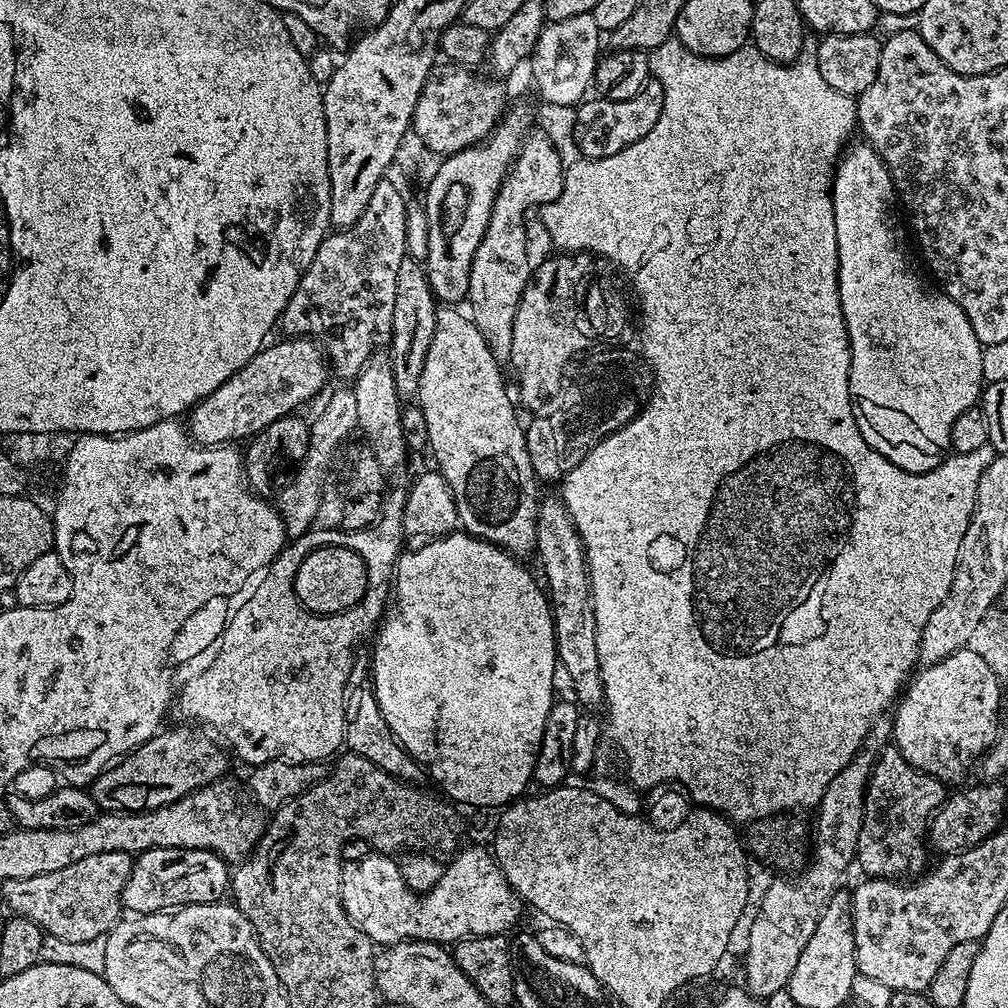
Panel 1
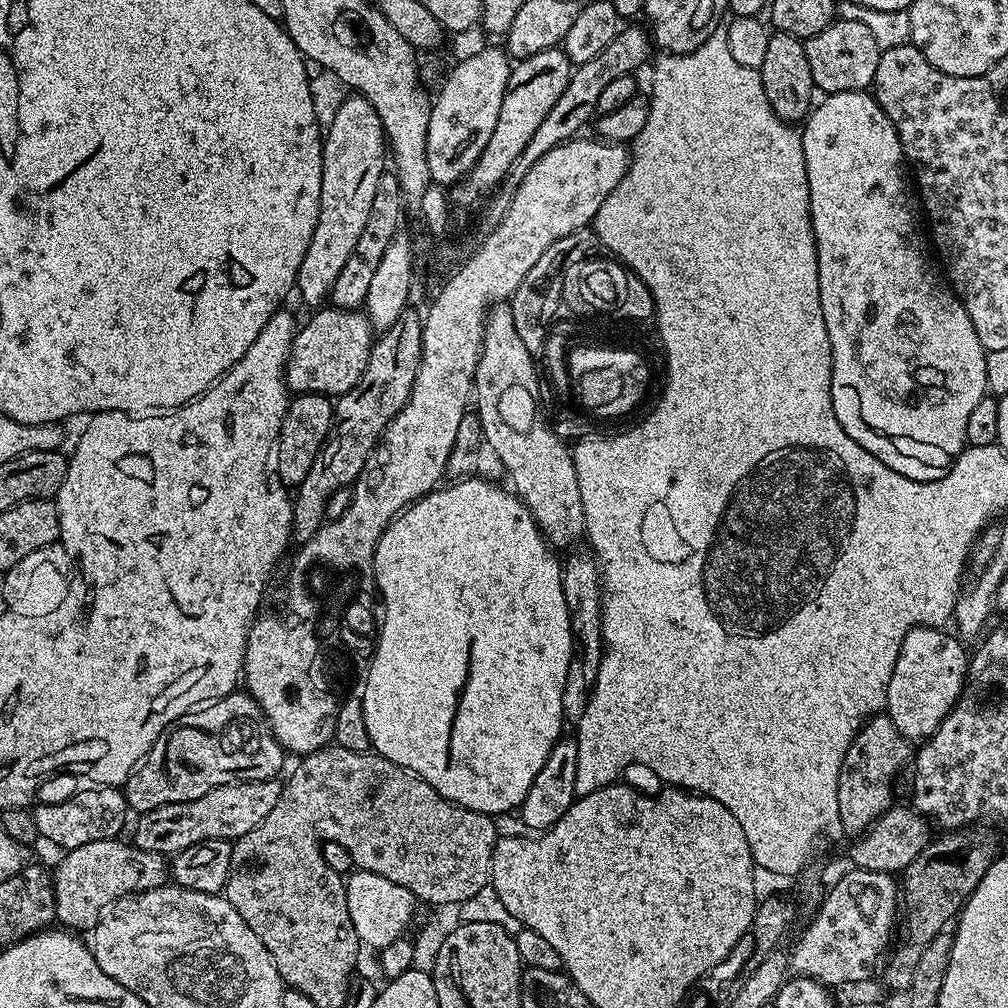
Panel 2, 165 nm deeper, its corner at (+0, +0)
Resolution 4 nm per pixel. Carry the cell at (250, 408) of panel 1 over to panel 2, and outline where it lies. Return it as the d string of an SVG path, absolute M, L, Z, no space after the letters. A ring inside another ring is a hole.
M324 306L313 312L316 313L309 318L308 325L303 325L292 340L292 355L286 369L288 390L292 394L318 392L339 398L362 378L372 353L374 329L360 310Z

